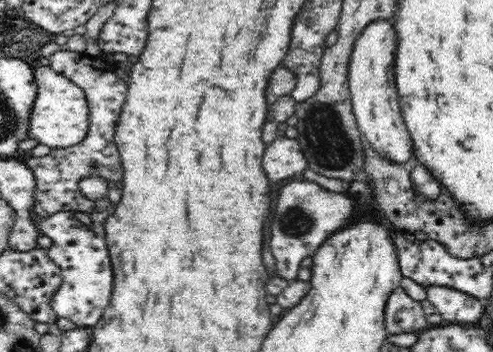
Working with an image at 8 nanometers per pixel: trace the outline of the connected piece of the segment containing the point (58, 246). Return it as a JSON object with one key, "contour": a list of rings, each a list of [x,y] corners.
{"contour":[[[74,212],[54,213],[51,217],[37,219],[36,227],[40,234],[52,240],[52,246],[47,249],[48,257],[61,269],[62,281],[56,293],[52,295],[50,304],[57,318],[63,317],[73,321],[77,327],[93,328],[102,319],[104,311],[109,307],[114,285],[114,272],[103,235],[98,235],[92,227],[78,221]]]}

